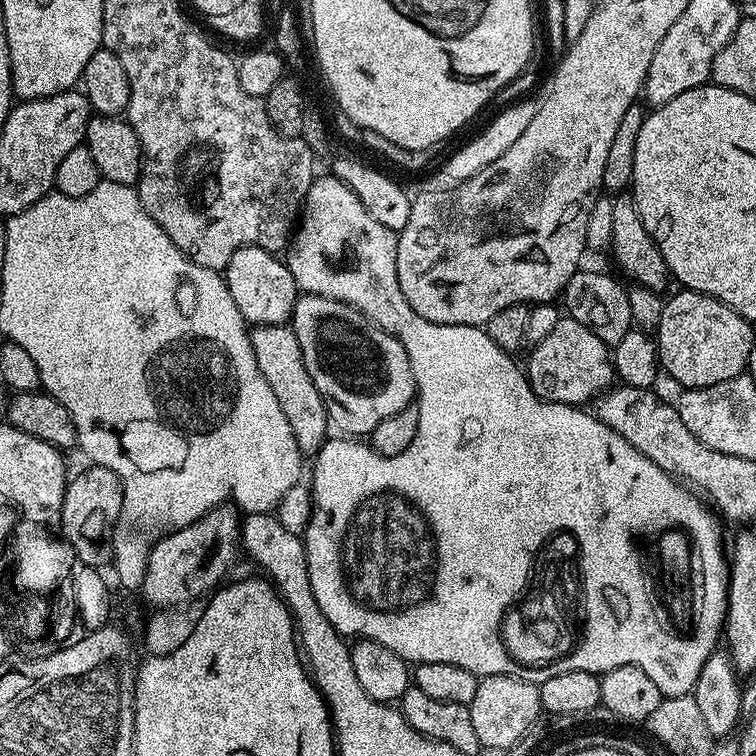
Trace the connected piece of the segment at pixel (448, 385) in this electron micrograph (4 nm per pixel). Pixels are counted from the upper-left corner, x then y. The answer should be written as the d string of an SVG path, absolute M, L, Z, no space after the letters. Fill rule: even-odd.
M325 174L325 176L317 175L313 179L310 190L306 194L302 205L302 215L299 217L298 223L295 225L294 231L290 237L290 243L286 249L286 263L290 274L294 274L294 282L297 289L304 294L318 294L326 298L334 298L338 302L348 305L350 308L355 308L357 312L366 317L372 324L390 334L398 343L406 350L406 354L410 358L410 370L414 374L414 382L416 383L416 391L418 399L415 401L414 407L418 410L418 434L414 434L414 442L410 442L410 446L406 446L406 450L402 450L402 454L394 454L393 456L383 456L378 454L367 443L361 442L356 438L340 438L344 440L332 440L333 438L325 439L324 445L320 447L320 451L315 453L314 460L316 465L312 468L312 480L310 479L310 487L312 492L312 516L309 518L308 525L302 535L304 541L304 549L306 550L306 566L310 574L310 590L314 590L314 598L318 598L318 606L322 606L322 614L326 614L326 618L330 622L330 626L334 626L334 630L339 632L345 638L367 638L378 642L382 646L389 648L394 654L398 654L403 660L411 662L413 665L425 664L426 662L450 662L450 666L462 666L462 670L470 670L476 676L517 676L523 680L530 680L539 682L546 678L554 678L554 674L566 674L570 670L582 670L583 672L594 672L603 674L614 670L618 666L638 666L642 669L648 677L654 682L654 686L658 686L661 697L665 696L687 696L693 691L698 682L698 674L702 670L702 666L706 666L706 658L710 658L710 654L717 651L718 645L722 640L722 633L726 626L716 626L714 634L704 638L698 636L693 639L679 639L673 641L666 638L663 631L652 624L653 602L655 597L653 593L650 594L649 585L646 585L641 580L639 573L640 558L639 550L636 541L645 538L649 533L653 533L653 527L665 527L667 524L680 524L684 520L694 520L694 510L700 508L702 516L708 516L710 520L717 520L718 516L715 511L689 485L679 481L676 477L670 475L666 470L662 470L662 466L654 466L654 462L650 462L650 458L646 458L646 454L639 452L634 446L630 446L630 442L626 442L626 438L622 438L622 434L618 434L614 430L610 430L610 426L606 426L600 420L597 420L595 415L584 413L585 409L580 406L573 406L570 404L553 404L546 400L541 400L536 392L528 384L528 377L525 369L520 368L515 364L513 357L500 349L492 338L487 334L483 327L474 324L439 324L438 322L430 322L426 318L422 318L422 314L418 314L410 306L410 302L402 294L402 286L398 282L398 274L396 273L396 259L398 258L398 242L396 241L397 233L392 232L386 226L382 226L382 222L378 222L378 218L374 218L374 214L370 214L366 210L366 206L362 206L362 202L358 202L358 194L354 194L354 190L350 190L350 186L346 186L336 176Z

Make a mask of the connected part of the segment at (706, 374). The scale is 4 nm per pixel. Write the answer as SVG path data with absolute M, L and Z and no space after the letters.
M687 290L676 291L680 292L665 299L660 324L654 329L661 369L665 373L669 372L684 390L714 386L732 380L736 376L745 375L750 358L750 346L754 342L753 325L743 320L733 308L726 306L721 300L715 300L712 296Z

